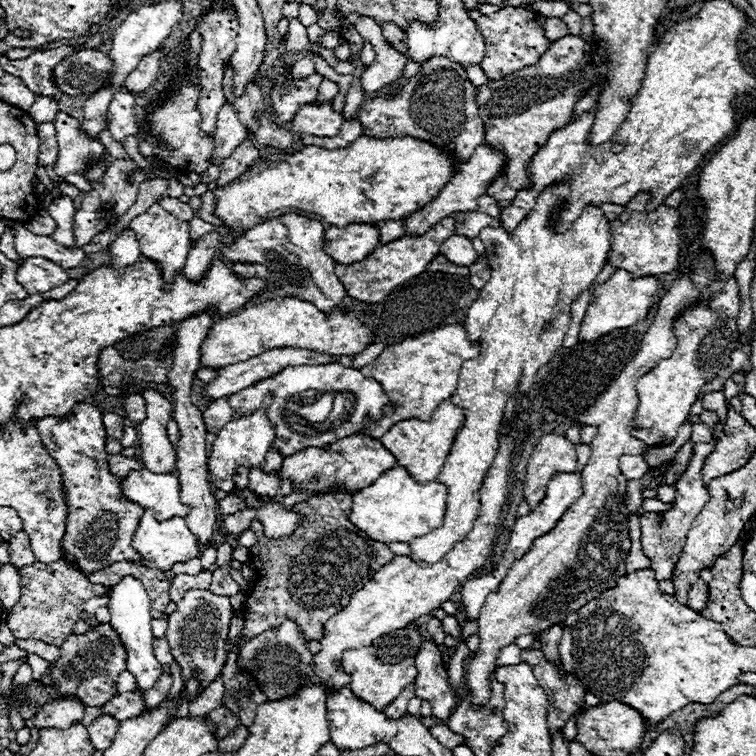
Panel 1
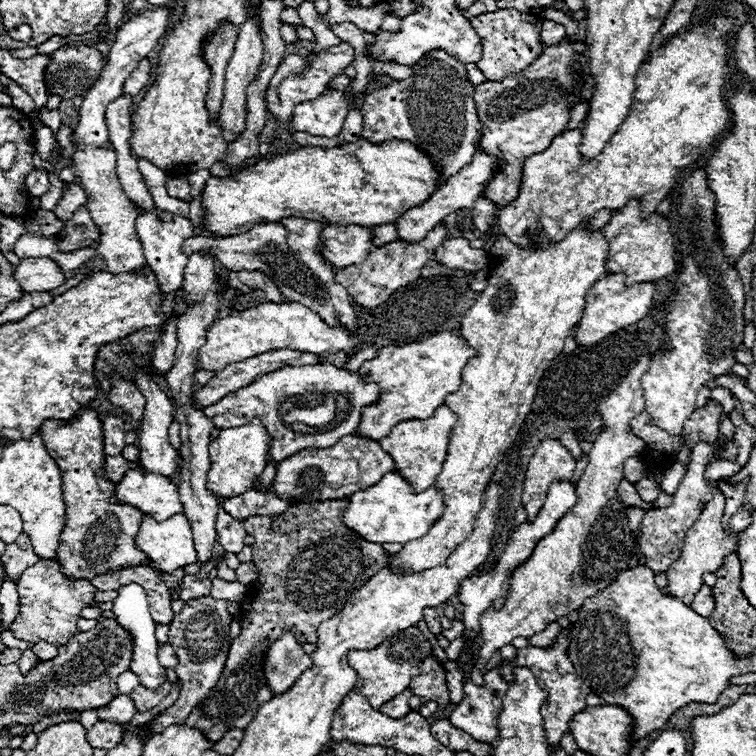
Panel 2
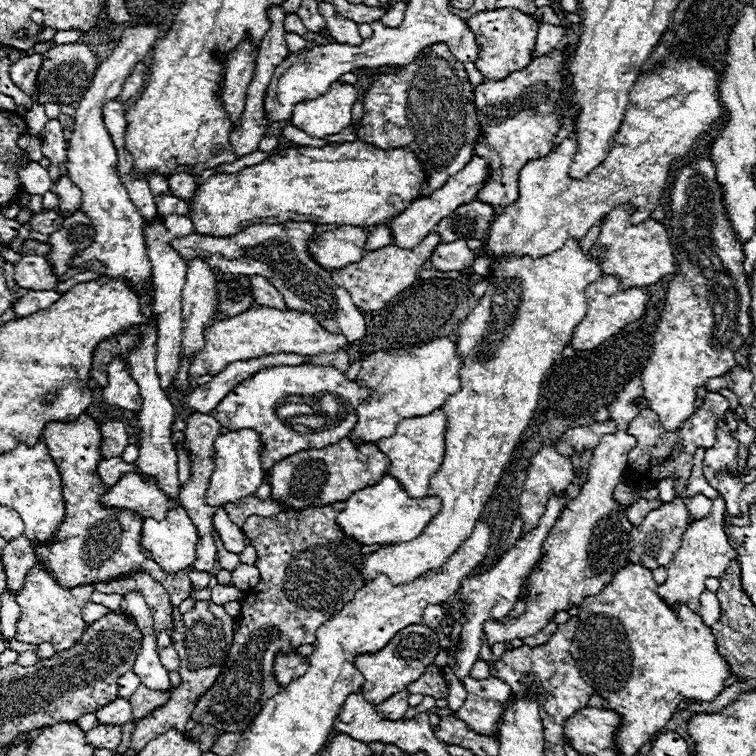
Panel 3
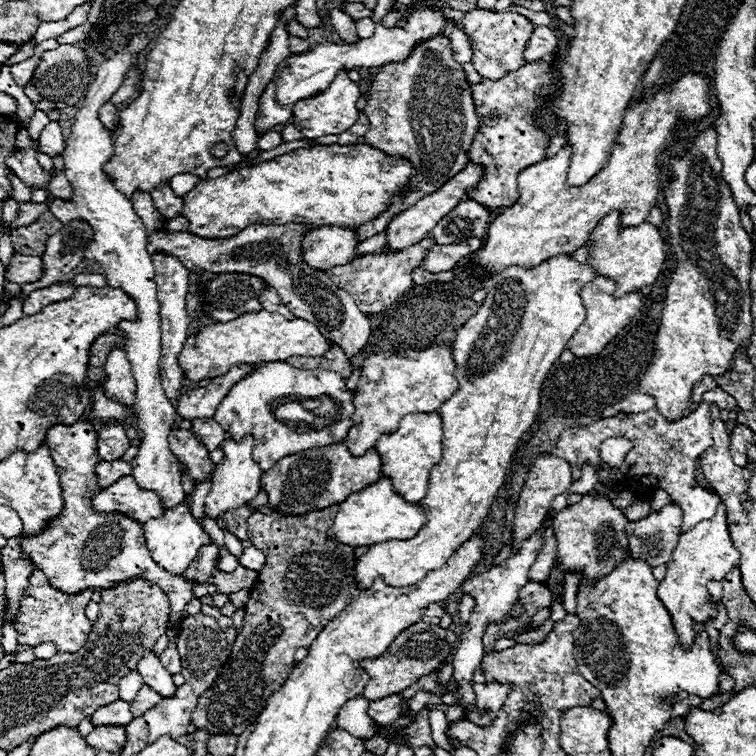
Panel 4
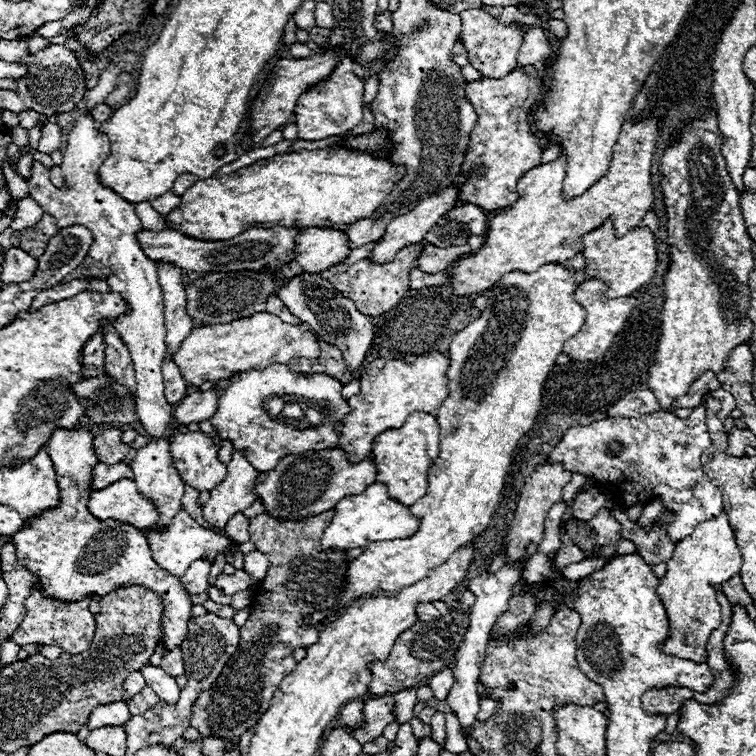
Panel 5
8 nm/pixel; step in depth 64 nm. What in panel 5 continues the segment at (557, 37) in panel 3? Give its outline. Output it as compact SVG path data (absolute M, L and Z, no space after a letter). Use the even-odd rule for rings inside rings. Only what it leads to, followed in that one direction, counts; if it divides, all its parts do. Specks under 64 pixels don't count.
M532 28L528 30L520 52L518 52L518 66L528 66L528 64L536 64L542 62L546 56L550 54L550 40L546 36L544 28Z

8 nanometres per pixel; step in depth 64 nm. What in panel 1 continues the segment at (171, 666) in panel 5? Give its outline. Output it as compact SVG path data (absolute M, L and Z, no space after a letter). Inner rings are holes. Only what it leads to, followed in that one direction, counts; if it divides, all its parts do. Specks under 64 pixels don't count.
M156 638L156 644L152 644L154 652L156 652L156 660L160 660L160 664L172 664L174 656L170 654L170 646L164 638Z

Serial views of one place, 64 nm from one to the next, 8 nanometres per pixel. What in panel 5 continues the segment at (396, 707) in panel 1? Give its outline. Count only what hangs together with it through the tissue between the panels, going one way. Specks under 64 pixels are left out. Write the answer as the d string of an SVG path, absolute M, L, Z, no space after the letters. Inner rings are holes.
M380 696L380 698L366 700L364 720L366 720L366 726L352 732L352 736L360 744L366 744L366 742L382 736L384 728L390 722L394 722L394 696Z

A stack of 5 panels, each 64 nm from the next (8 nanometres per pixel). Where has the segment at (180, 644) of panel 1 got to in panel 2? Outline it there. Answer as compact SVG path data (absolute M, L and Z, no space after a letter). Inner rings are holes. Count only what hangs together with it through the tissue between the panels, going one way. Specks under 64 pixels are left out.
M200 596L200 598L186 600L182 612L174 614L170 630L168 630L168 642L172 644L176 658L178 658L176 674L182 682L182 688L180 688L180 696L174 702L174 706L170 706L158 718L154 718L150 726L152 732L160 734L164 732L164 728L172 724L184 724L192 708L198 706L208 696L208 692L216 686L222 674L228 650L230 650L228 630L230 630L232 614L228 612L228 604L230 604L228 600L214 600L212 596Z

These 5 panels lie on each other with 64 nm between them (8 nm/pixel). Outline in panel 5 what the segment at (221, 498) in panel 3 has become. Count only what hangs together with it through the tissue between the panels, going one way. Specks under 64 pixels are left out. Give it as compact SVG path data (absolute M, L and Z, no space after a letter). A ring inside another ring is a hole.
M232 448L232 460L226 462L224 480L210 490L210 498L202 506L204 518L218 528L224 528L226 522L236 514L244 512L254 500L254 486L258 470L248 462L242 450Z

